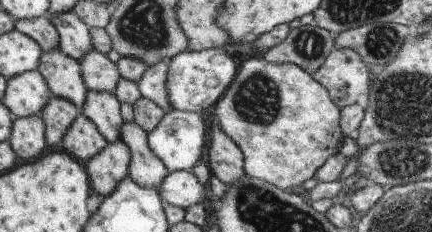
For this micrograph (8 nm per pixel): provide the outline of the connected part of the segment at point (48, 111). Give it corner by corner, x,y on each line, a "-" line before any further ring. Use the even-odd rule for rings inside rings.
51,95
48,104
38,114
45,127
46,146
60,147
64,132
68,130
68,126
72,126
72,120
79,114
77,106
72,102

